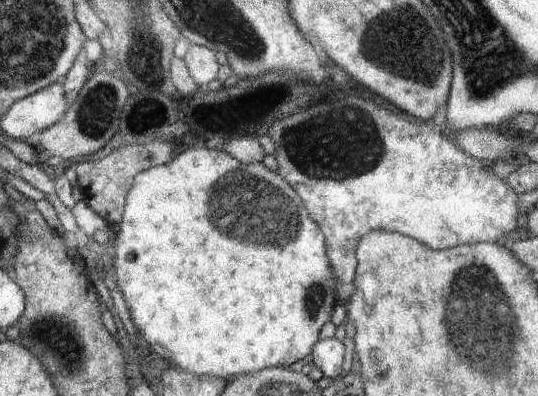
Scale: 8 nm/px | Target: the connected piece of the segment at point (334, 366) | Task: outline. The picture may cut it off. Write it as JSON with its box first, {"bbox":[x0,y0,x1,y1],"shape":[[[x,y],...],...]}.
{"bbox":[312,337,345,380],"shape":[[[336,337],[319,340],[313,348],[312,367],[317,367],[322,371],[324,377],[331,380],[336,379],[340,375],[344,375],[342,364],[344,362],[345,346],[343,341]]]}

